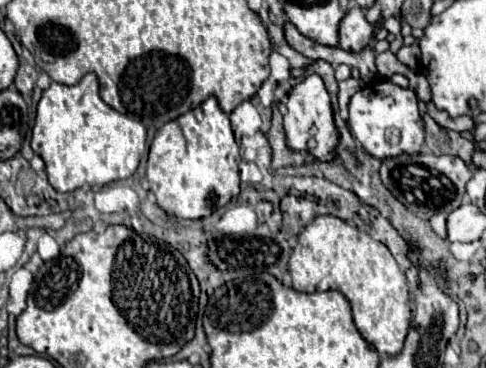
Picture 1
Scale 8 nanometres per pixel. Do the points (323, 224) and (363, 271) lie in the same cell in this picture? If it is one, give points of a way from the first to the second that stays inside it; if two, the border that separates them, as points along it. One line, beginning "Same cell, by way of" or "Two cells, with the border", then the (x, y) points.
Same cell, by way of (345, 234), (352, 259), (365, 269)

